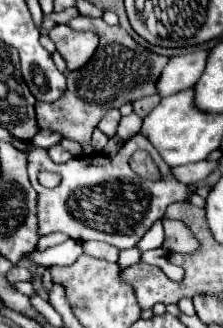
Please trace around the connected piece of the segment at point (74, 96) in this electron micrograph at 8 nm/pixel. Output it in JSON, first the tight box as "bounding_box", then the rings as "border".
{"bounding_box":[35,16,169,154],"border":[[[75,16],[67,22],[67,26],[71,26],[73,30],[95,32],[101,38],[101,46],[81,70],[67,74],[67,92],[57,102],[35,104],[37,122],[43,130],[53,130],[63,134],[65,138],[77,140],[83,146],[83,154],[95,154],[89,142],[103,114],[107,114],[107,110],[111,108],[121,108],[123,104],[131,104],[139,98],[157,94],[157,80],[161,76],[161,70],[169,62],[169,58],[143,48],[129,36],[125,28],[109,26],[99,18]]]}

